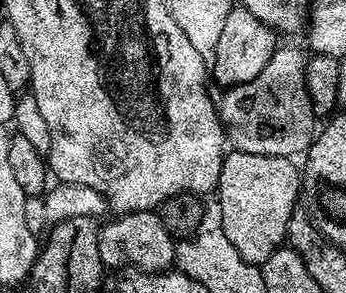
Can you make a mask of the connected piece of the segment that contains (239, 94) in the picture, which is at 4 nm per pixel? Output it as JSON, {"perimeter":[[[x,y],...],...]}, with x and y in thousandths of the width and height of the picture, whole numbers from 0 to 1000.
{"perimeter":[[[792,167],[772,229],[760,229],[737,270],[659,294],[642,314],[650,321],[639,345],[633,331],[639,420],[676,512],[838,543],[855,539],[855,522],[879,526],[890,512],[899,491],[893,437],[910,423],[910,403],[882,297],[887,181],[873,167]]]}

